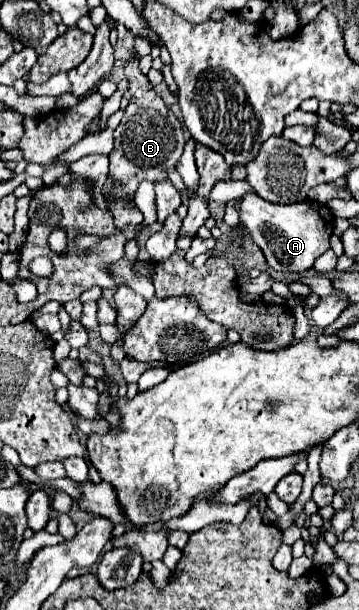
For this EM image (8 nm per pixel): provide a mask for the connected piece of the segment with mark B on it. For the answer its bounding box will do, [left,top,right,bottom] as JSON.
[108,56,184,202]

